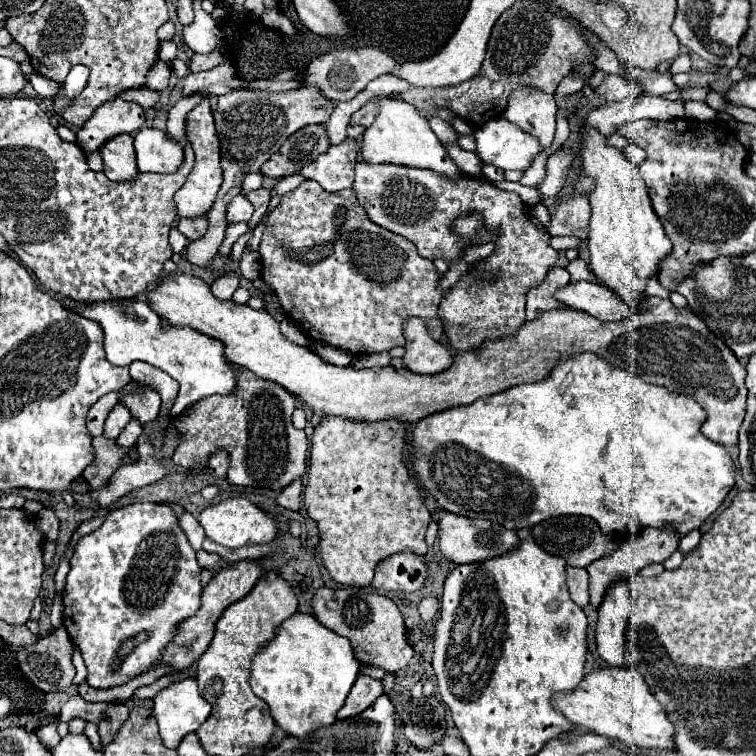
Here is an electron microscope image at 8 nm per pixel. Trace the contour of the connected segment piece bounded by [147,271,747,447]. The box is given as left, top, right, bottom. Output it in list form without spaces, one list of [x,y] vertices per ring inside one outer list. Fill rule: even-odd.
[[[175,271],[163,275],[161,283],[155,283],[147,291],[147,303],[171,325],[187,325],[207,337],[219,339],[229,361],[283,385],[291,395],[305,401],[313,409],[310,422],[314,428],[323,415],[341,415],[353,421],[397,417],[417,423],[425,415],[471,405],[475,399],[501,393],[521,383],[543,381],[561,357],[579,353],[595,353],[615,367],[641,375],[647,383],[651,381],[669,391],[683,391],[695,397],[707,411],[707,423],[701,427],[705,437],[725,447],[737,445],[741,419],[745,417],[745,367],[689,307],[677,309],[669,299],[659,297],[647,297],[639,311],[615,323],[599,321],[573,307],[551,309],[539,319],[523,323],[513,339],[487,341],[477,351],[457,353],[453,365],[437,375],[417,375],[409,369],[395,367],[355,369],[329,365],[311,349],[291,343],[265,309],[255,311],[249,305],[237,307],[233,301],[219,301],[205,281],[189,273]]]

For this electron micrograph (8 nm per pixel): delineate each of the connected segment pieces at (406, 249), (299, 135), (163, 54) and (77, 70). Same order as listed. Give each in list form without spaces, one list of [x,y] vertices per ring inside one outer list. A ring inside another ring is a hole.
[[[303,181],[295,191],[283,195],[281,203],[273,209],[273,213],[267,217],[267,223],[265,223],[265,231],[263,231],[263,237],[261,237],[261,249],[259,249],[259,255],[261,255],[261,279],[273,287],[273,291],[277,293],[279,297],[279,303],[281,307],[289,313],[289,317],[293,317],[299,327],[315,341],[321,341],[321,343],[327,343],[327,345],[333,345],[337,349],[345,349],[353,355],[369,355],[369,353],[377,353],[377,351],[389,351],[393,347],[401,347],[403,345],[403,321],[407,321],[409,317],[421,317],[427,327],[429,327],[429,333],[433,335],[433,339],[441,341],[445,331],[443,331],[443,321],[439,319],[437,315],[437,309],[439,309],[439,303],[443,301],[445,297],[445,289],[439,287],[439,279],[443,277],[435,267],[433,267],[433,261],[429,259],[421,259],[417,255],[417,249],[413,247],[411,241],[407,241],[405,237],[401,235],[395,235],[387,229],[381,229],[379,225],[371,223],[369,217],[365,215],[363,207],[359,205],[357,197],[355,197],[355,191],[353,189],[343,189],[343,191],[337,191],[337,193],[325,193],[321,189],[321,185],[313,183],[313,181]]]
[[[321,125],[303,127],[283,143],[277,155],[271,155],[271,159],[261,167],[261,173],[275,179],[295,175],[305,165],[313,163],[317,155],[325,153],[325,149],[329,149],[325,129]]]
[[[163,41],[161,47],[159,47],[159,59],[161,61],[171,61],[175,59],[175,53],[177,53],[177,47],[173,41]]]
[[[81,65],[73,67],[67,75],[67,83],[63,85],[65,95],[67,97],[77,97],[81,93],[81,89],[85,87],[85,83],[87,83],[87,75],[89,75],[87,67],[81,67]]]

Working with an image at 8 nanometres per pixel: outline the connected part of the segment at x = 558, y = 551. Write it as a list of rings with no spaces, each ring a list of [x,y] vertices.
[[[573,515],[553,517],[553,519],[547,519],[547,521],[531,527],[529,535],[537,541],[537,545],[541,549],[545,549],[551,555],[563,557],[567,561],[567,565],[571,565],[571,567],[587,567],[595,559],[599,559],[599,557],[603,557],[619,547],[619,541],[611,535],[603,537],[597,523],[589,517],[573,517]]]

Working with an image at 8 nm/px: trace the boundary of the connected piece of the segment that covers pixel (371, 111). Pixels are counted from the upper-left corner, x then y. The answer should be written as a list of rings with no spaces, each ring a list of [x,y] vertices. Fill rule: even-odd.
[[[373,99],[373,101],[365,103],[359,111],[353,113],[351,123],[363,123],[365,127],[369,127],[369,125],[375,121],[375,115],[377,115],[377,113],[379,113],[379,107],[377,107],[377,101]]]

